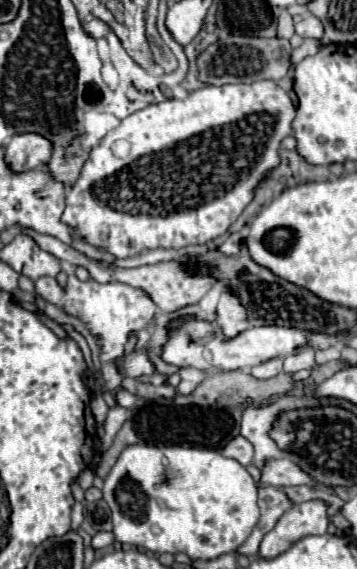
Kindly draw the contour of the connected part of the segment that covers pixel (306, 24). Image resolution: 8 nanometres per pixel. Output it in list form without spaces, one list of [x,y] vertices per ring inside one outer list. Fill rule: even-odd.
[[[307,16],[301,22],[297,22],[295,24],[295,32],[299,36],[303,36],[303,38],[317,38],[317,40],[321,40],[321,36],[323,36],[321,22],[315,16]]]

